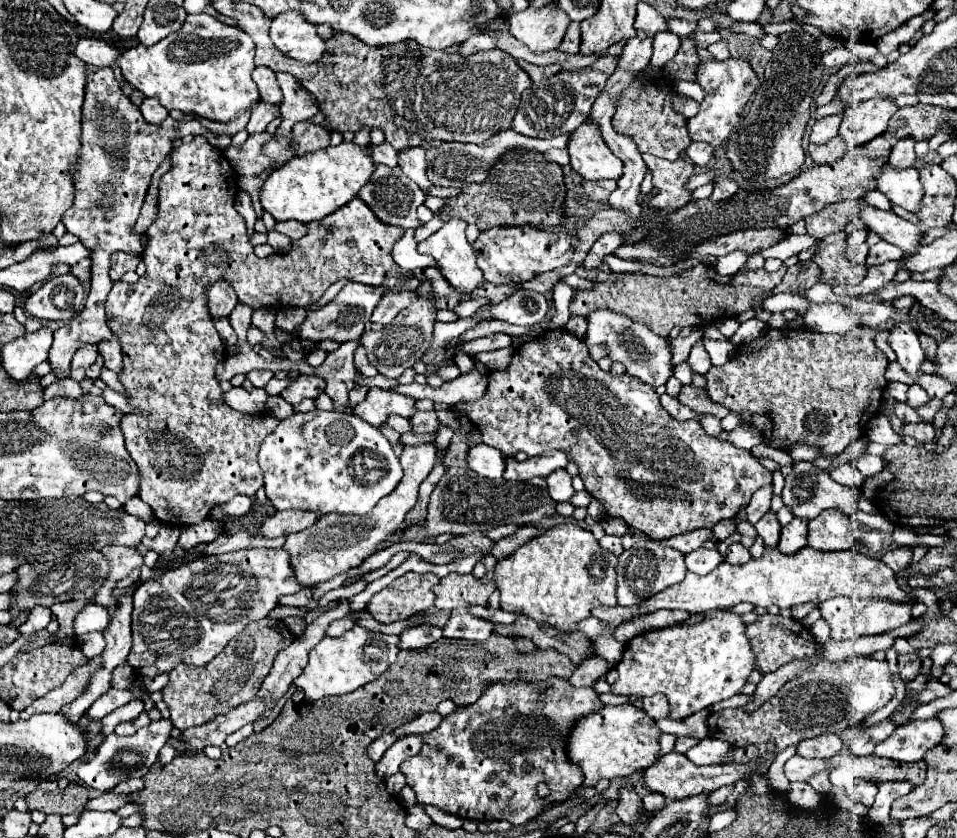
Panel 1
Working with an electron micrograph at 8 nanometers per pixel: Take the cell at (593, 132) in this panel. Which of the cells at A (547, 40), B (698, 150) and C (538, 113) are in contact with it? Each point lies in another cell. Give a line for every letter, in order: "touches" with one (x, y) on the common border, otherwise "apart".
A: apart
B: apart
C: touches (578, 126)

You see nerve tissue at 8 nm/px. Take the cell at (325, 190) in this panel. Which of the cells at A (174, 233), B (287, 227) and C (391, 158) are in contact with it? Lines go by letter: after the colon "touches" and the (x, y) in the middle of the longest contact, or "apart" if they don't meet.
A: touches (332, 212)
B: touches (292, 219)
C: touches (372, 156)

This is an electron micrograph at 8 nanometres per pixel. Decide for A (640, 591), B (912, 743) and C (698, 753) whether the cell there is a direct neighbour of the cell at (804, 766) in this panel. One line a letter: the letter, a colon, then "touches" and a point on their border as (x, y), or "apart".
A: apart
B: apart
C: apart

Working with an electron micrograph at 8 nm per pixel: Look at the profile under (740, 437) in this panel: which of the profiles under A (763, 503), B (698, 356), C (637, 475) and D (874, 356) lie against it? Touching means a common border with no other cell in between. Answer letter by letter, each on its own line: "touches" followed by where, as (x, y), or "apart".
A: apart
B: apart
C: touches (738, 446)
D: touches (757, 427)

